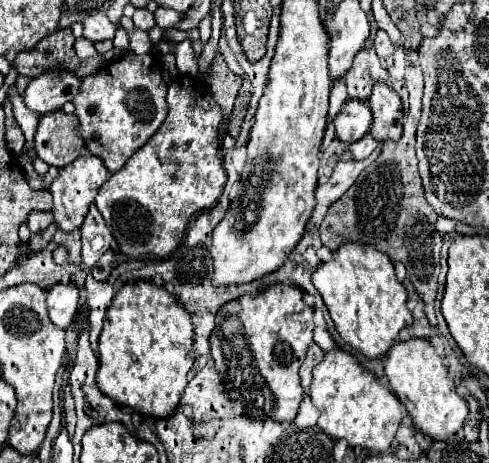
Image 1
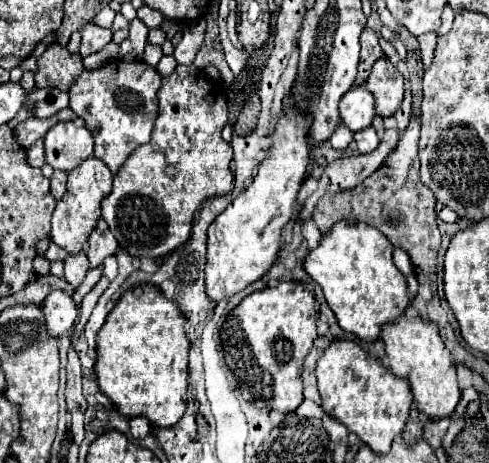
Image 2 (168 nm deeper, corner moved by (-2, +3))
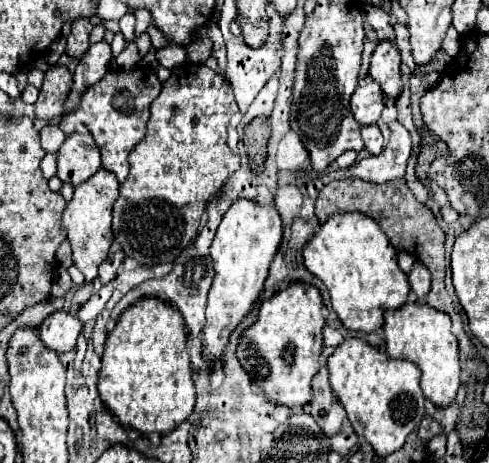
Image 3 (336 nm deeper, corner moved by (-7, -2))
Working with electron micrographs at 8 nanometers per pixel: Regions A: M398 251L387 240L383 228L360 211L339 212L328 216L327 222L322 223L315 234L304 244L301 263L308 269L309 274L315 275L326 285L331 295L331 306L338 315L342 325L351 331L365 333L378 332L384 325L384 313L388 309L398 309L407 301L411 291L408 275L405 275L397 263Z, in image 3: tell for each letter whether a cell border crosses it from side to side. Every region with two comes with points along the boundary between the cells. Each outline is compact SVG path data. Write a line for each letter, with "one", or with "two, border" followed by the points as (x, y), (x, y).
A: one

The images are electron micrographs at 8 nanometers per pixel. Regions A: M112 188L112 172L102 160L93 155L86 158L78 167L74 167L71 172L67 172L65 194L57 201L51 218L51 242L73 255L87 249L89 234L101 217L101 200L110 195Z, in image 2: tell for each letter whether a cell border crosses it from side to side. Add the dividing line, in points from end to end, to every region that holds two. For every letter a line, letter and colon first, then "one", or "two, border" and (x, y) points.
A: one

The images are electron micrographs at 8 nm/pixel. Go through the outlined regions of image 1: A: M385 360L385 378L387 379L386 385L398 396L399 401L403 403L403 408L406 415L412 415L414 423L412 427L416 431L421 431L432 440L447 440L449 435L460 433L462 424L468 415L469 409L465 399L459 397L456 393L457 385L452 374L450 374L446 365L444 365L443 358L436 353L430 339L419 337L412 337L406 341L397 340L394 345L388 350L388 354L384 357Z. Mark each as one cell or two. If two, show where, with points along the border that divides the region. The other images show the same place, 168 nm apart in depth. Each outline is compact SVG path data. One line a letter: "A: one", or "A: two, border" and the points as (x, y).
A: one

